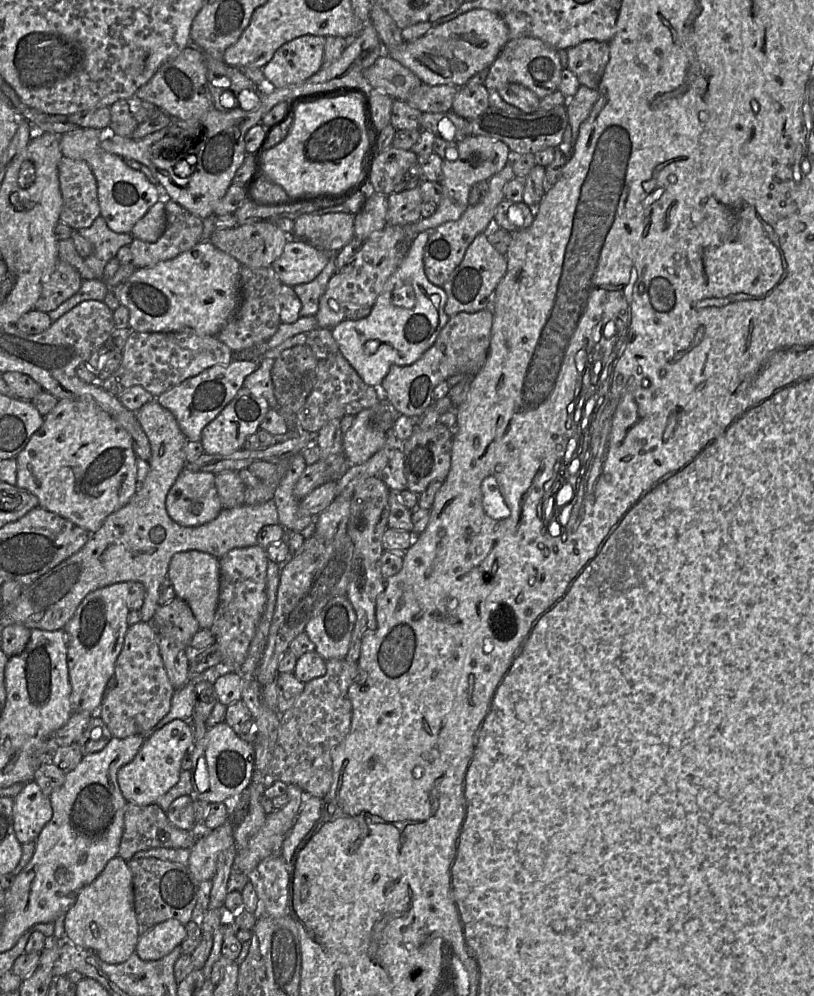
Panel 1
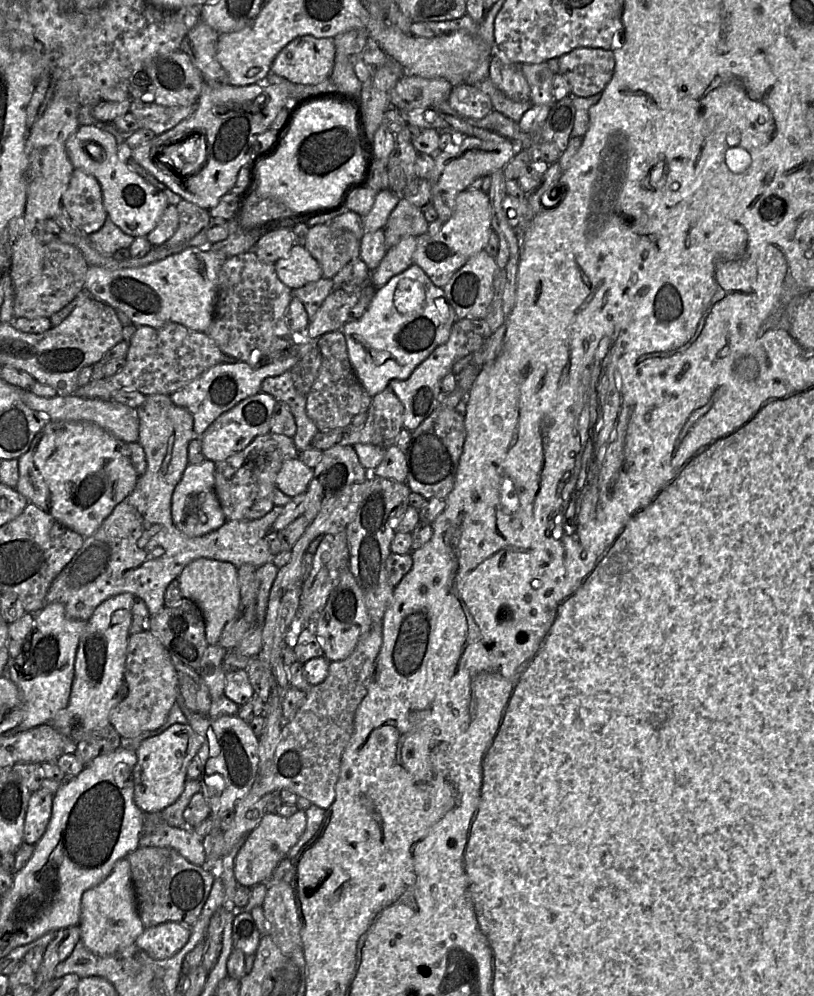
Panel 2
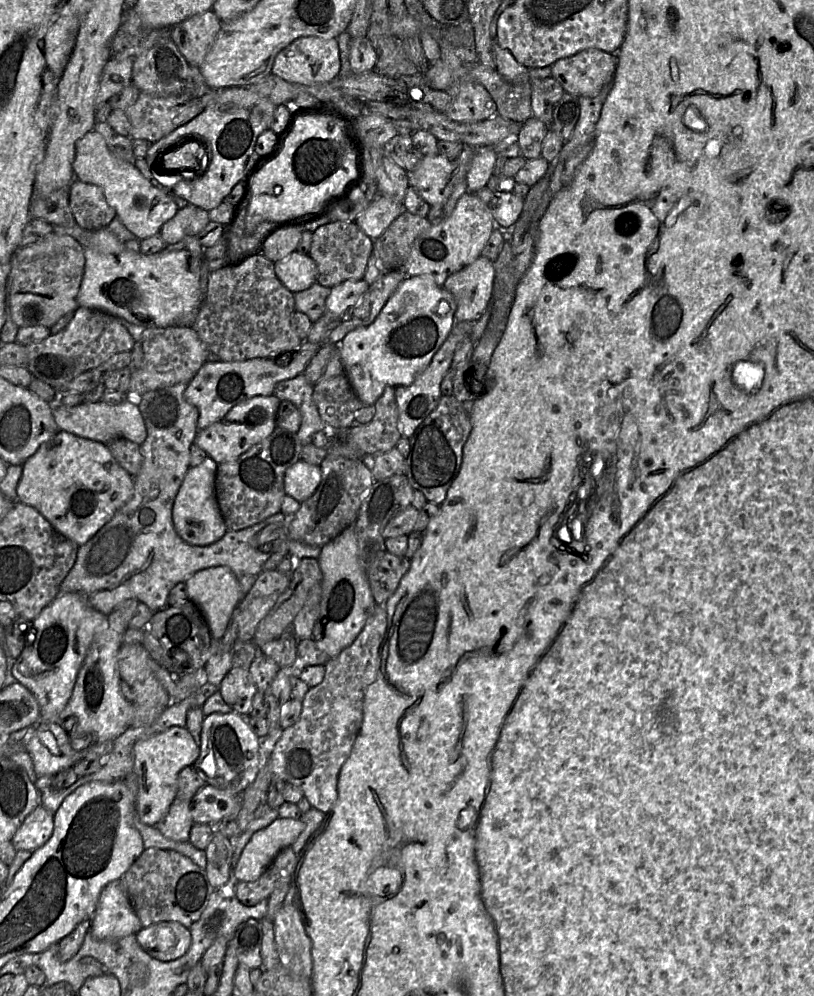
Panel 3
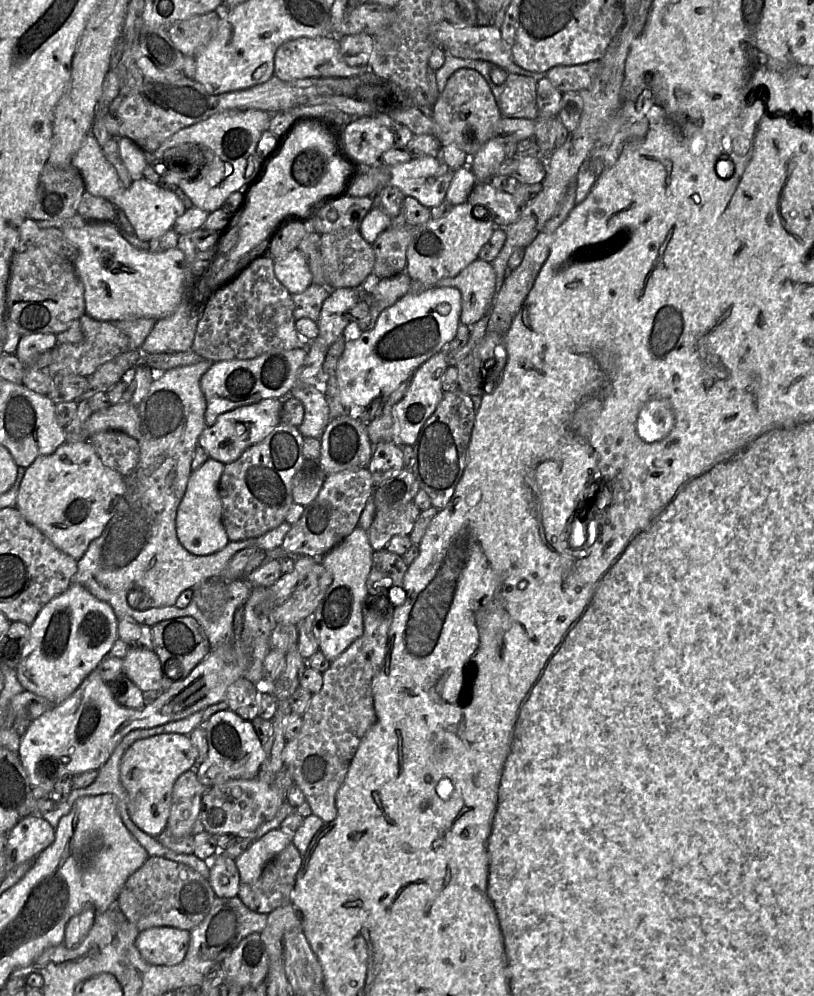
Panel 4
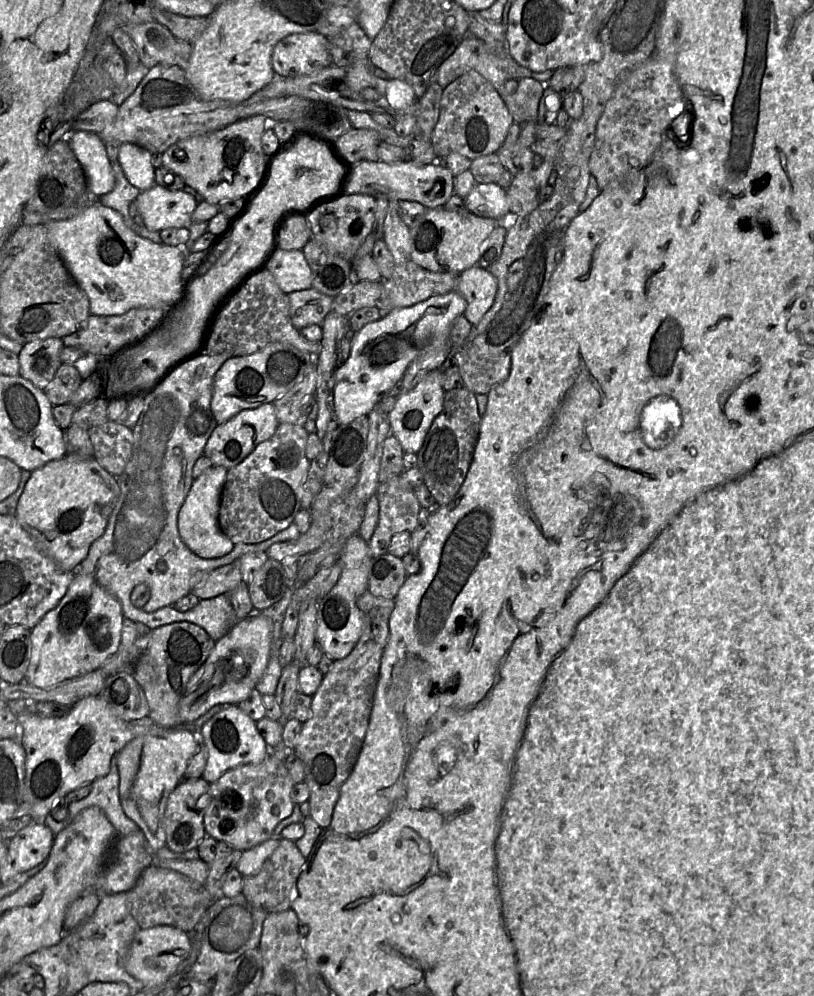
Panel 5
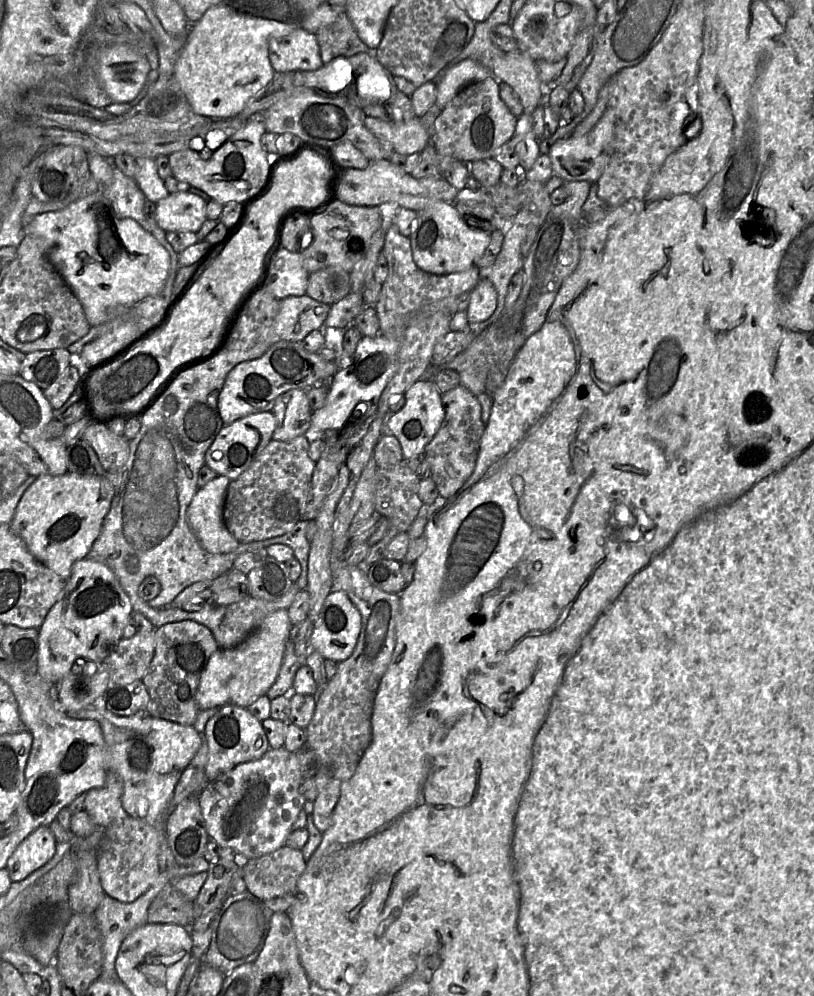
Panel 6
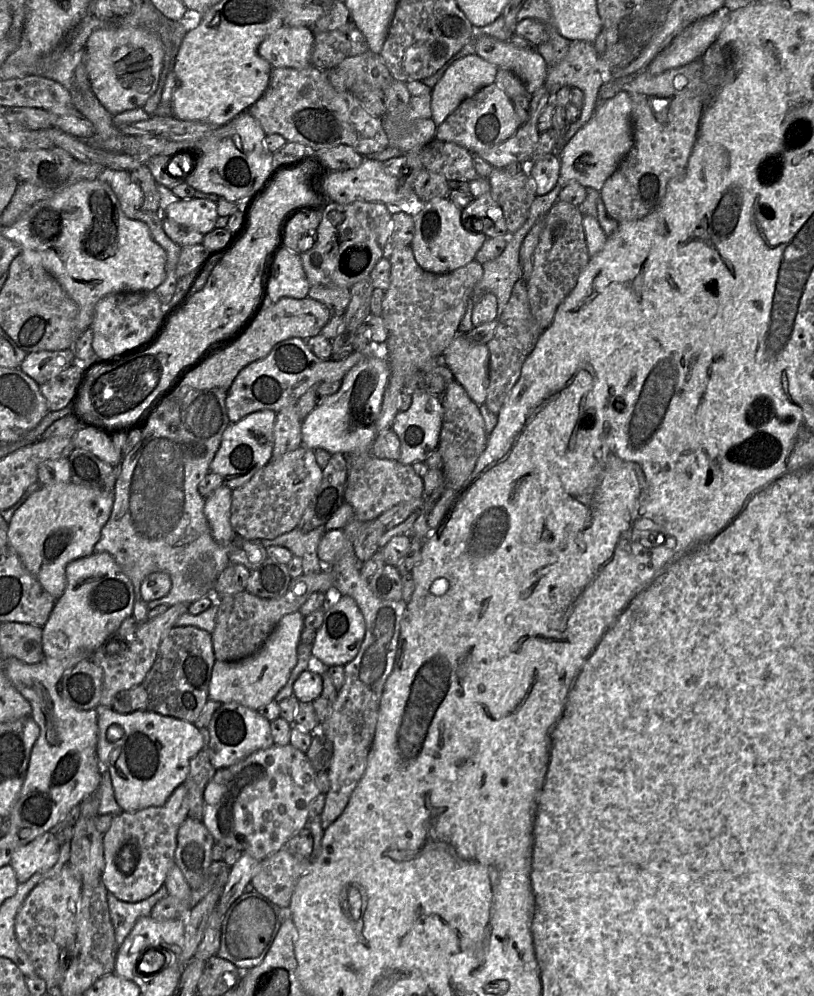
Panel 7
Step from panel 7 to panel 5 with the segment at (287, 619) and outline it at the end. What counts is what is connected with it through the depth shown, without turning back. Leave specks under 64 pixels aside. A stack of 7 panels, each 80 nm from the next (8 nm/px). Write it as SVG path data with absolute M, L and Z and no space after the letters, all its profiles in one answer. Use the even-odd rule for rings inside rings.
M255 613L239 620L216 644L203 665L190 678L179 702L179 716L184 723L193 723L217 704L238 705L256 689L271 653L273 624L270 618Z

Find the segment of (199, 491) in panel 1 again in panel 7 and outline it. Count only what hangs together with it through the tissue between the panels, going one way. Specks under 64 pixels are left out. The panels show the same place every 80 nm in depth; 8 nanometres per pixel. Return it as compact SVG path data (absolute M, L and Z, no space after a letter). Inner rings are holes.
M223 484L205 498L204 514L213 538L219 544L229 544L236 535L230 524L232 490Z

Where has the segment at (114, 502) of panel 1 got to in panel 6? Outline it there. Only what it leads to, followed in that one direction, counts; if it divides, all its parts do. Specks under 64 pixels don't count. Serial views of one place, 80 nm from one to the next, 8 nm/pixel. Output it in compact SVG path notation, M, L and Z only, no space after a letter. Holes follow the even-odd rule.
M67 472L35 479L16 508L10 529L23 539L30 553L41 563L68 580L74 562L87 558L100 535L116 487L108 476L81 476Z

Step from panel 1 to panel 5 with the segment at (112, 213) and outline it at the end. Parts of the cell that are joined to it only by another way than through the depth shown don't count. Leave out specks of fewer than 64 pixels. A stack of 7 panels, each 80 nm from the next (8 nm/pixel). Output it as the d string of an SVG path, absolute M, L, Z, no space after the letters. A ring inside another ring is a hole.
M75 131L65 138L81 164L94 197L110 193L116 184L114 172L104 142L98 134L90 131ZM159 185L140 192L134 201L144 226L159 233L170 228L189 228L197 205L189 193L166 190Z

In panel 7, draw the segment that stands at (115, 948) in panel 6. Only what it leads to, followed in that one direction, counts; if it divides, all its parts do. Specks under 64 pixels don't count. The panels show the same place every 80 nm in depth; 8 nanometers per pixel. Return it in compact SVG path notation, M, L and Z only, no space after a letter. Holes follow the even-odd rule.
M164 884L157 892L138 902L125 902L108 892L107 901L114 926L115 939L120 946L131 932L139 918L150 916L154 905L168 895Z

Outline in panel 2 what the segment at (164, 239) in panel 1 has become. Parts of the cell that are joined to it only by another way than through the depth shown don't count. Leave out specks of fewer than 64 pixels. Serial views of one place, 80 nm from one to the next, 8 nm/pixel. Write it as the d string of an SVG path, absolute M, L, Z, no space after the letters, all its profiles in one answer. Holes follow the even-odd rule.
M185 200L178 203L176 209L179 214L178 228L174 235L162 245L177 246L189 242L207 227L211 219L209 210Z

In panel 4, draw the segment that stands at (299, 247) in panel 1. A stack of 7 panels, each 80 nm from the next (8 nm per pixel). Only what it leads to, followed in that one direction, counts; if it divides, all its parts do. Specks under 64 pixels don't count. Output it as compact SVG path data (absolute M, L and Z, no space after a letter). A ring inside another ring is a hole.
M294 249L282 259L275 259L274 274L279 282L294 295L313 284L313 277L305 256Z

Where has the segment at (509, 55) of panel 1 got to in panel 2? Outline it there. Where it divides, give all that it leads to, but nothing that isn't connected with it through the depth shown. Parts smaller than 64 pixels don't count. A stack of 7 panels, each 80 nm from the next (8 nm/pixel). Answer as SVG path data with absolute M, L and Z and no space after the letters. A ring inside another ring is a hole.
M547 62L539 64L521 64L519 68L530 88L530 102L533 105L552 105L555 100L552 95L553 73Z

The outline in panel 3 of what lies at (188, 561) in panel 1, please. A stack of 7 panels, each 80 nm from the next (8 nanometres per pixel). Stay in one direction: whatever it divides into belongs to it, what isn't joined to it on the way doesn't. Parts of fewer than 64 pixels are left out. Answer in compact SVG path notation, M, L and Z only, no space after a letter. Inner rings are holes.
M215 566L194 573L185 581L187 599L200 609L213 639L224 636L233 612L242 599L238 577L227 566Z

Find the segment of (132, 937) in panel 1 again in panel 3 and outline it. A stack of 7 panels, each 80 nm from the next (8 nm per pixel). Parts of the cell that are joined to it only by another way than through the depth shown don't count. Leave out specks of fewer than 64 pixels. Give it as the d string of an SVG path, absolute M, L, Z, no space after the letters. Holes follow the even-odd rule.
M122 878L103 888L90 922L89 932L99 940L122 938L143 928L129 901Z

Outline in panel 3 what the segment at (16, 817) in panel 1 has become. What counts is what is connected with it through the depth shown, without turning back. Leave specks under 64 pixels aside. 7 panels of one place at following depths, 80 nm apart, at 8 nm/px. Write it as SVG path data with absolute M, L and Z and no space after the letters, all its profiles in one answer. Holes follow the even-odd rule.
M39 805L25 818L11 843L16 851L34 852L51 838L53 828L53 815L43 805Z

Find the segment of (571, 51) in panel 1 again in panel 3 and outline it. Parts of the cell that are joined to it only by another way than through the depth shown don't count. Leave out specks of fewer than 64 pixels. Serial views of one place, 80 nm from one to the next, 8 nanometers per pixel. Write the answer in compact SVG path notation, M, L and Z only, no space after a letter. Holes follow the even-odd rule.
M586 49L573 56L557 60L551 66L551 76L573 96L596 96L606 85L611 84L616 69L616 55L597 49Z

